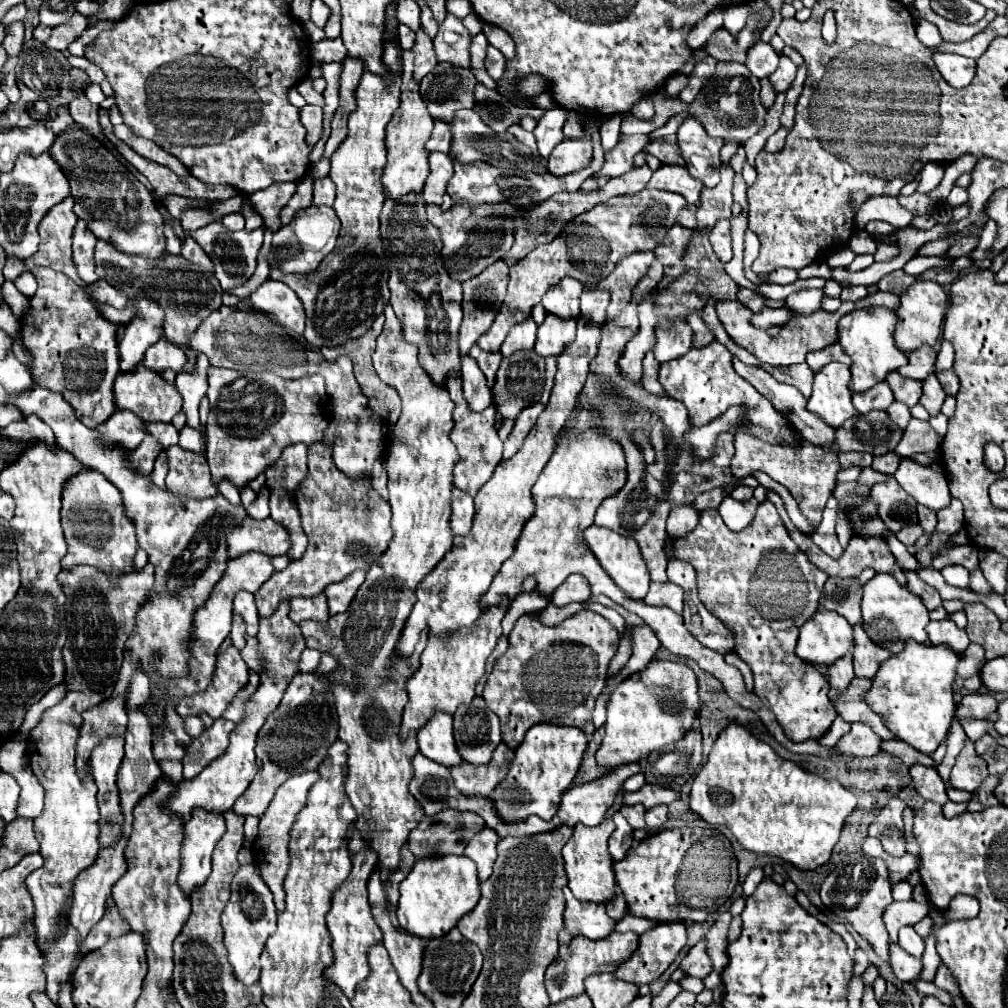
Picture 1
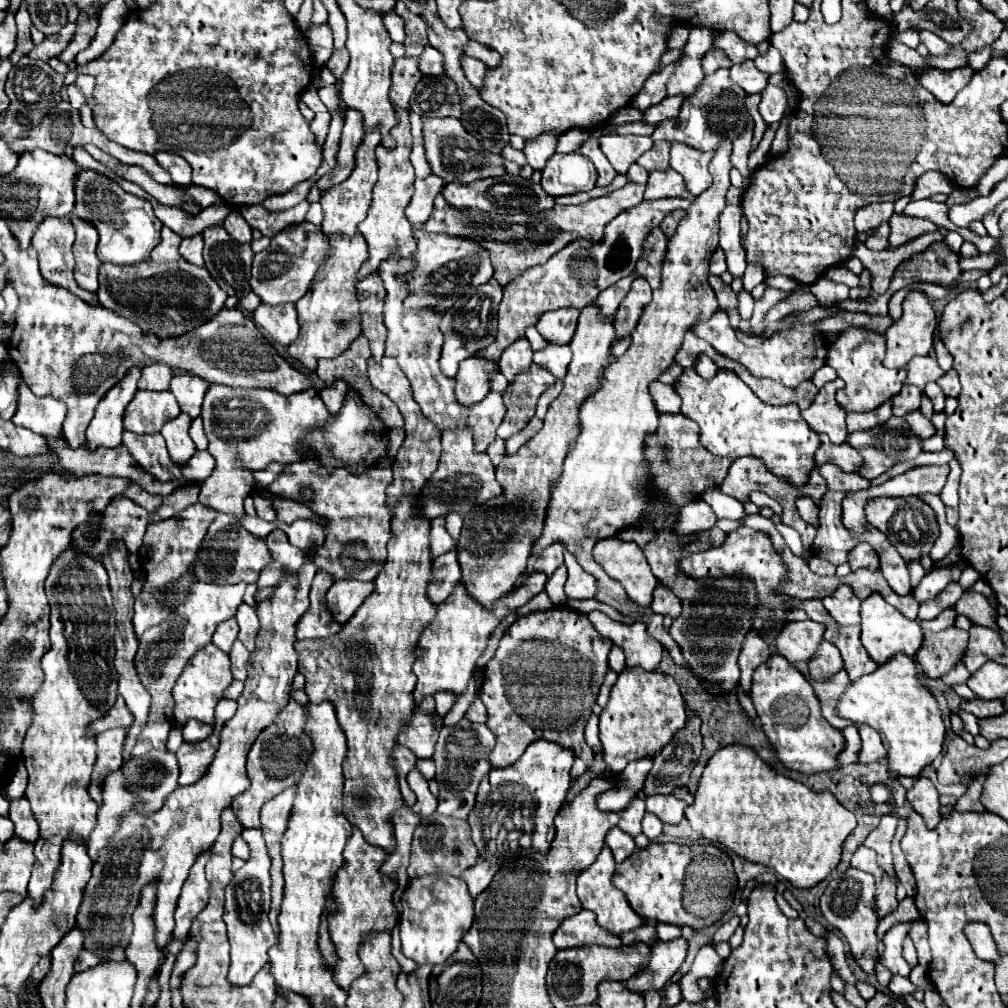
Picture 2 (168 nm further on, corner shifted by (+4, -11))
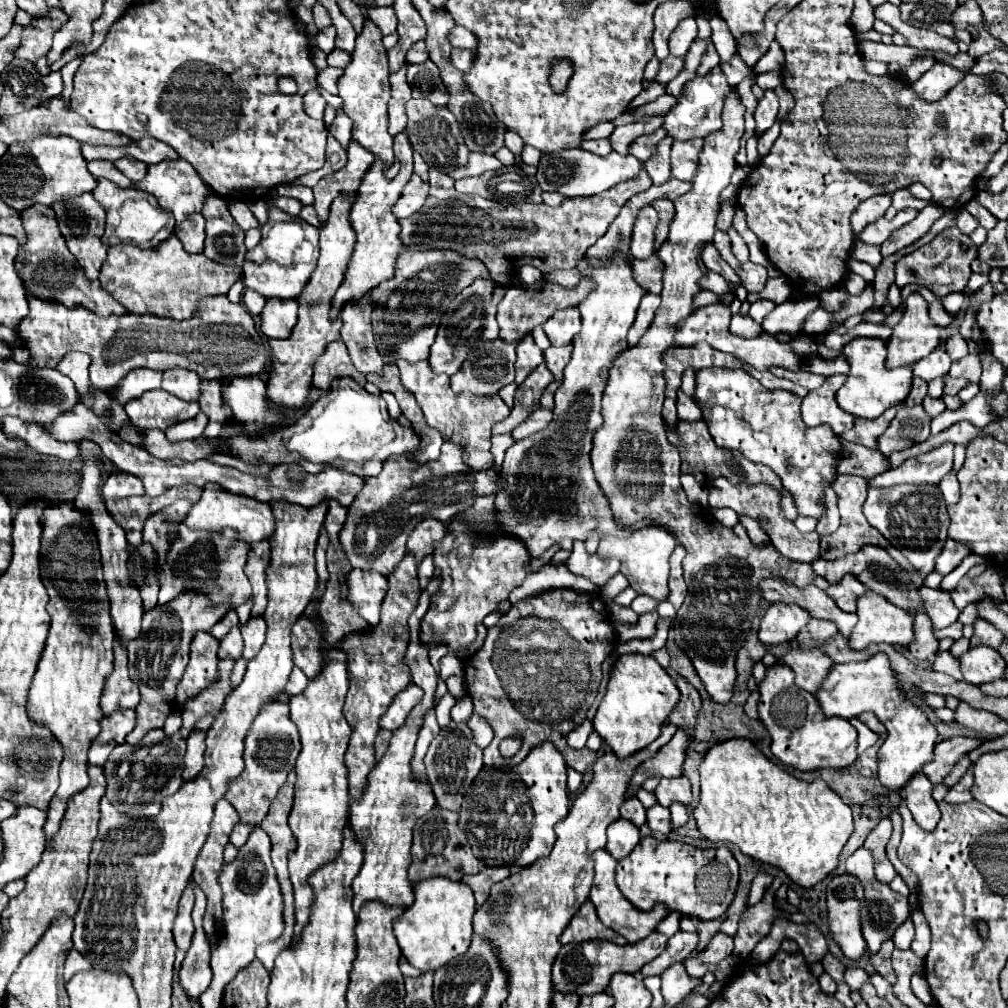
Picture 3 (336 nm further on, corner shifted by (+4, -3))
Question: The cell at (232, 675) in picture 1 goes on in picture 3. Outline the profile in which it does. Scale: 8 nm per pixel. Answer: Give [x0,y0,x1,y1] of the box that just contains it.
[176,634,220,706]

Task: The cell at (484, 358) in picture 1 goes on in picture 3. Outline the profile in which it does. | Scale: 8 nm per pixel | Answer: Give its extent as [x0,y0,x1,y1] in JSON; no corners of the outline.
[394,360,510,470]

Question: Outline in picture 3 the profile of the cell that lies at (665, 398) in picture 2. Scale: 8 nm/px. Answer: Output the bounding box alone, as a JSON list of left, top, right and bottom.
[676,388,700,422]

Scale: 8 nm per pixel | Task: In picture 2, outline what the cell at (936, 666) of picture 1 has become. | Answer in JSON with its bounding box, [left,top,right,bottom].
[838,654,944,778]

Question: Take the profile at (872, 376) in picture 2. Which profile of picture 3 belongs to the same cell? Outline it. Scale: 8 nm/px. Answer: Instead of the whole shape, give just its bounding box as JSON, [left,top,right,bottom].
[836,338,912,420]

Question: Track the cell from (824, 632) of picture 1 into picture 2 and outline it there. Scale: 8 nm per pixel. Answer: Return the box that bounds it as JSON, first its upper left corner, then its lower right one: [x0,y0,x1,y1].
[776,620,824,662]

